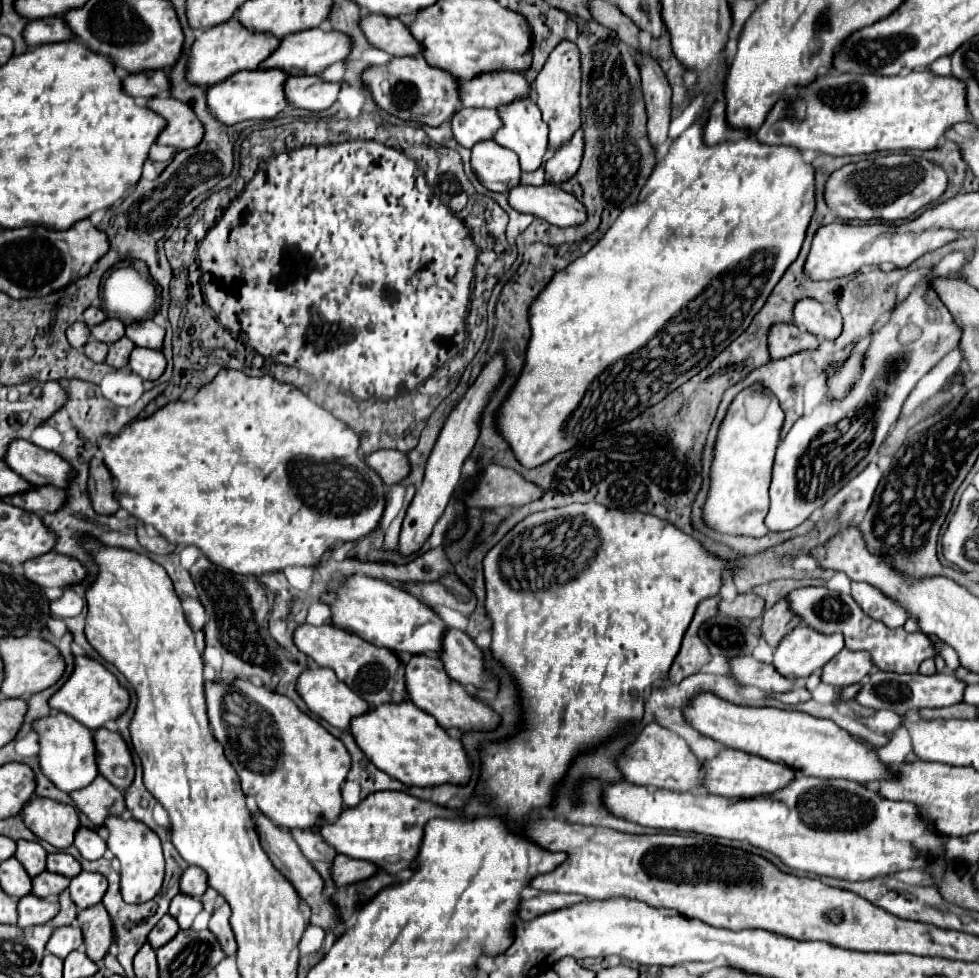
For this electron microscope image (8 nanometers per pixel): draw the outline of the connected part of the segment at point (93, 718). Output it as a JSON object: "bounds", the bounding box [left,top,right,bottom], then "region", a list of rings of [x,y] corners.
{"bounds":[50,656,130,732],"region":[[[76,656],[76,666],[68,682],[50,698],[50,706],[58,712],[64,712],[72,718],[76,718],[80,724],[96,732],[102,728],[106,722],[118,720],[130,706],[130,692],[124,688],[118,678],[108,672],[100,662],[86,658],[86,656]]]}

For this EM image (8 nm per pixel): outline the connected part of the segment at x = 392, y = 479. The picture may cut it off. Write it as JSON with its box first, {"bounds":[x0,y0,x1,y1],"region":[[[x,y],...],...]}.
{"bounds":[366,450,412,486],"region":[[[378,450],[378,452],[370,454],[366,458],[366,462],[370,468],[374,468],[382,476],[382,480],[388,486],[402,482],[412,470],[408,454],[398,452],[398,450]]]}

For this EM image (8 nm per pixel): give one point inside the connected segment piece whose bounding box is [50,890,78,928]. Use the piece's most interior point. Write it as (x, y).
(68, 911)

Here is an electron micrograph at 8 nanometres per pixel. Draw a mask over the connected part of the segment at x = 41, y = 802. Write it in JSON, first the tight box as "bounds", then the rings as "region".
{"bounds":[24,796,80,850],"region":[[[38,796],[24,806],[24,822],[40,840],[46,840],[58,850],[72,846],[74,834],[80,828],[74,806]]]}

